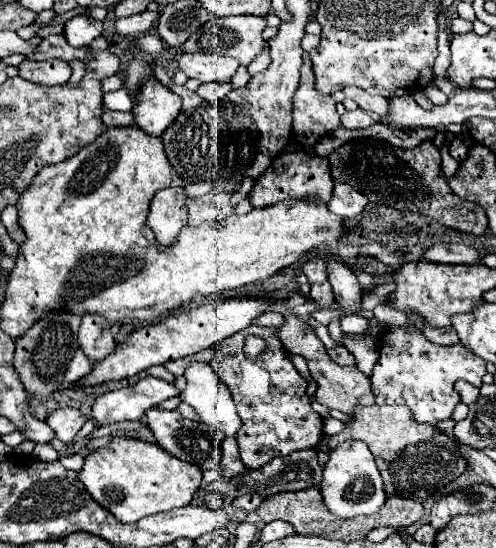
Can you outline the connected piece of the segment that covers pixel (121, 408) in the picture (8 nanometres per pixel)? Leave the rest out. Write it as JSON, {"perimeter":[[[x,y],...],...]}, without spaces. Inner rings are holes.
{"perimeter":[[[146,377],[132,387],[104,393],[96,399],[92,413],[96,425],[110,425],[118,421],[138,421],[146,409],[156,407],[168,397],[178,395],[174,383]]]}

